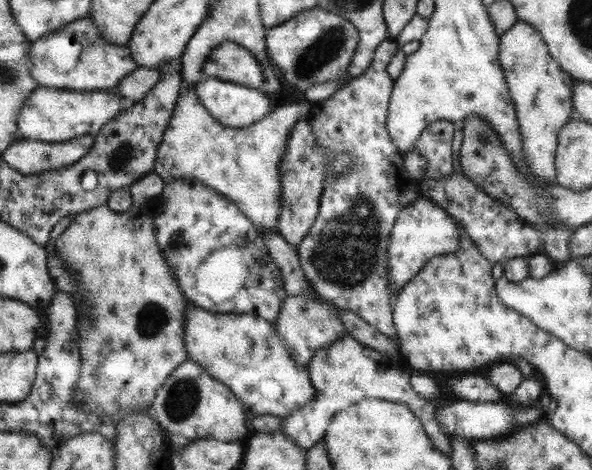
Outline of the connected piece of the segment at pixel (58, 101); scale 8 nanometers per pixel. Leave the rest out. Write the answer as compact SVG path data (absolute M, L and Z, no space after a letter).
M37 86L24 102L18 115L19 138L40 142L63 142L90 135L95 137L104 124L112 121L126 108L125 102L116 91L74 92L64 88L44 88Z

